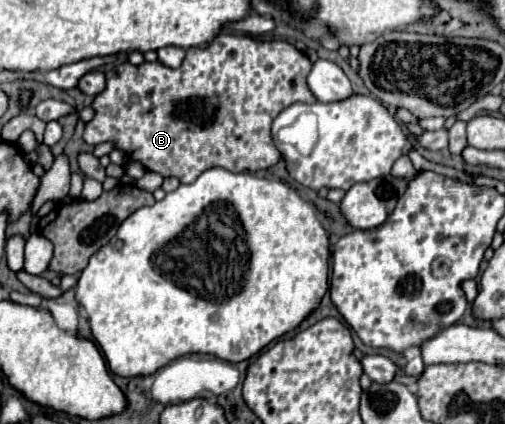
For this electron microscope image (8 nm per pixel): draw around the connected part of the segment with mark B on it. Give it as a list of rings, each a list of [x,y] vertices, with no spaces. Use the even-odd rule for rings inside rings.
[[[220,33],[204,49],[202,47],[190,47],[186,51],[184,63],[176,69],[166,67],[160,61],[142,63],[138,67],[130,65],[130,63],[122,63],[122,65],[110,69],[110,71],[106,71],[106,89],[100,95],[96,95],[96,99],[92,103],[92,107],[96,109],[96,115],[90,123],[86,123],[84,139],[90,145],[98,145],[98,143],[104,143],[104,141],[114,141],[118,149],[122,149],[134,161],[140,161],[144,167],[148,167],[148,171],[160,173],[162,177],[178,177],[180,183],[190,183],[198,175],[202,175],[206,169],[212,169],[212,167],[222,167],[222,169],[228,169],[232,173],[244,173],[244,171],[256,173],[258,169],[268,169],[282,159],[280,151],[276,149],[276,145],[272,141],[272,121],[274,121],[274,117],[278,117],[278,113],[282,113],[282,109],[290,107],[292,103],[316,101],[316,97],[310,93],[310,89],[306,85],[306,73],[310,73],[310,65],[312,65],[312,61],[288,41],[256,41],[248,35],[232,35],[232,33]]]

